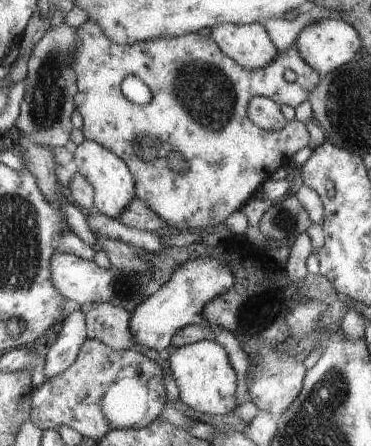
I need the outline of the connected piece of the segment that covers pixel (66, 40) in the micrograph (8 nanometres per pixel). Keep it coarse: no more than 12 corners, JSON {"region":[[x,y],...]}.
{"region":[[61,23],[28,61],[19,136],[71,141],[79,29]]}

